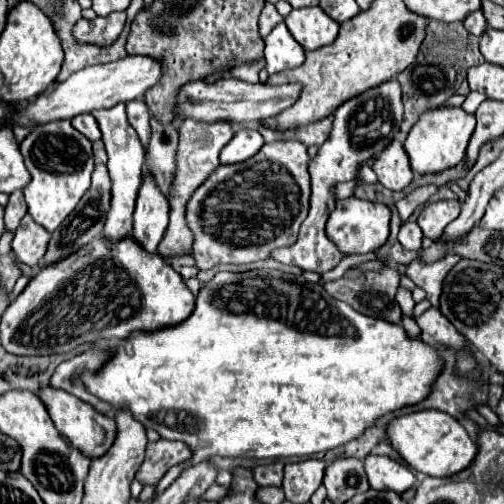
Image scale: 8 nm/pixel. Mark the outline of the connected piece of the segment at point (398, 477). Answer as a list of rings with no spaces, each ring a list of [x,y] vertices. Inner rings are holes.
[[[369,454],[365,458],[365,472],[371,488],[375,490],[393,490],[401,494],[417,482],[409,468],[405,468],[403,464],[399,464],[389,456]]]

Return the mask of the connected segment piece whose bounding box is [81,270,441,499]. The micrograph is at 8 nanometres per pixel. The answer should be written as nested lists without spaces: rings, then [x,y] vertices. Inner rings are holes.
[[[249,270],[249,272],[217,272],[209,282],[205,282],[195,298],[195,310],[183,324],[151,330],[151,332],[133,332],[127,340],[111,348],[111,360],[103,364],[97,372],[81,372],[81,382],[85,384],[87,392],[91,392],[95,398],[107,402],[113,406],[113,410],[127,408],[135,420],[139,420],[145,428],[153,428],[161,434],[161,438],[181,438],[193,452],[193,458],[179,465],[173,466],[156,485],[153,499],[162,494],[181,474],[184,468],[195,466],[203,460],[209,460],[213,456],[241,456],[241,458],[291,458],[291,456],[307,456],[323,450],[337,448],[341,444],[347,444],[349,440],[363,434],[365,428],[373,426],[373,422],[401,406],[417,404],[427,394],[429,388],[439,374],[439,356],[437,352],[425,344],[423,340],[411,340],[407,334],[403,336],[401,324],[389,324],[385,320],[369,318],[365,314],[359,314],[349,304],[343,304],[341,300],[335,300],[325,292],[321,284],[305,280],[301,274],[289,274],[283,270]]]

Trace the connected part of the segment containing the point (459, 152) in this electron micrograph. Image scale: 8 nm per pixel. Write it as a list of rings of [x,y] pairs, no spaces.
[[[435,108],[431,112],[425,112],[419,118],[419,122],[411,128],[405,140],[405,152],[409,156],[413,172],[415,174],[439,174],[463,162],[473,130],[475,130],[475,116],[463,112],[461,108]]]

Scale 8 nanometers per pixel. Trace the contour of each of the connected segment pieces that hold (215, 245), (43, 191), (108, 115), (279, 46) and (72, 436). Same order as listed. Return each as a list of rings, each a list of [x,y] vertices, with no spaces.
[[[283,140],[265,144],[253,158],[241,164],[217,166],[215,172],[193,192],[185,208],[185,222],[193,232],[191,256],[195,258],[195,266],[199,270],[209,270],[219,264],[247,264],[269,258],[275,248],[295,244],[299,226],[309,212],[311,186],[307,164],[307,148],[297,140]]]
[[[61,120],[35,126],[21,142],[21,154],[25,158],[29,174],[33,176],[33,180],[23,190],[29,214],[39,226],[43,226],[47,232],[53,232],[75,210],[83,192],[91,184],[91,140],[87,140],[79,130],[75,130],[71,126],[71,120]]]
[[[117,104],[109,110],[97,110],[93,112],[95,120],[99,122],[99,128],[103,132],[103,142],[105,142],[105,150],[109,154],[109,176],[113,180],[113,198],[111,198],[111,210],[107,214],[107,222],[105,222],[105,230],[103,234],[109,240],[121,240],[125,236],[131,234],[133,228],[133,210],[135,210],[135,198],[137,198],[137,190],[143,178],[143,162],[145,162],[145,152],[143,146],[139,142],[139,136],[135,136],[135,130],[131,128],[131,124],[127,124],[127,112],[125,112],[125,104]]]
[[[279,22],[265,38],[265,60],[265,68],[269,74],[297,68],[305,60],[305,50],[295,42],[283,22]]]
[[[51,386],[43,388],[39,392],[39,398],[45,402],[47,412],[49,412],[55,428],[59,428],[59,432],[69,438],[71,446],[77,448],[77,450],[81,450],[87,458],[99,458],[99,456],[103,456],[107,452],[107,448],[111,448],[111,444],[115,442],[115,432],[117,432],[115,418],[97,412],[91,404],[87,404],[87,402],[71,396],[69,392],[55,390]]]

